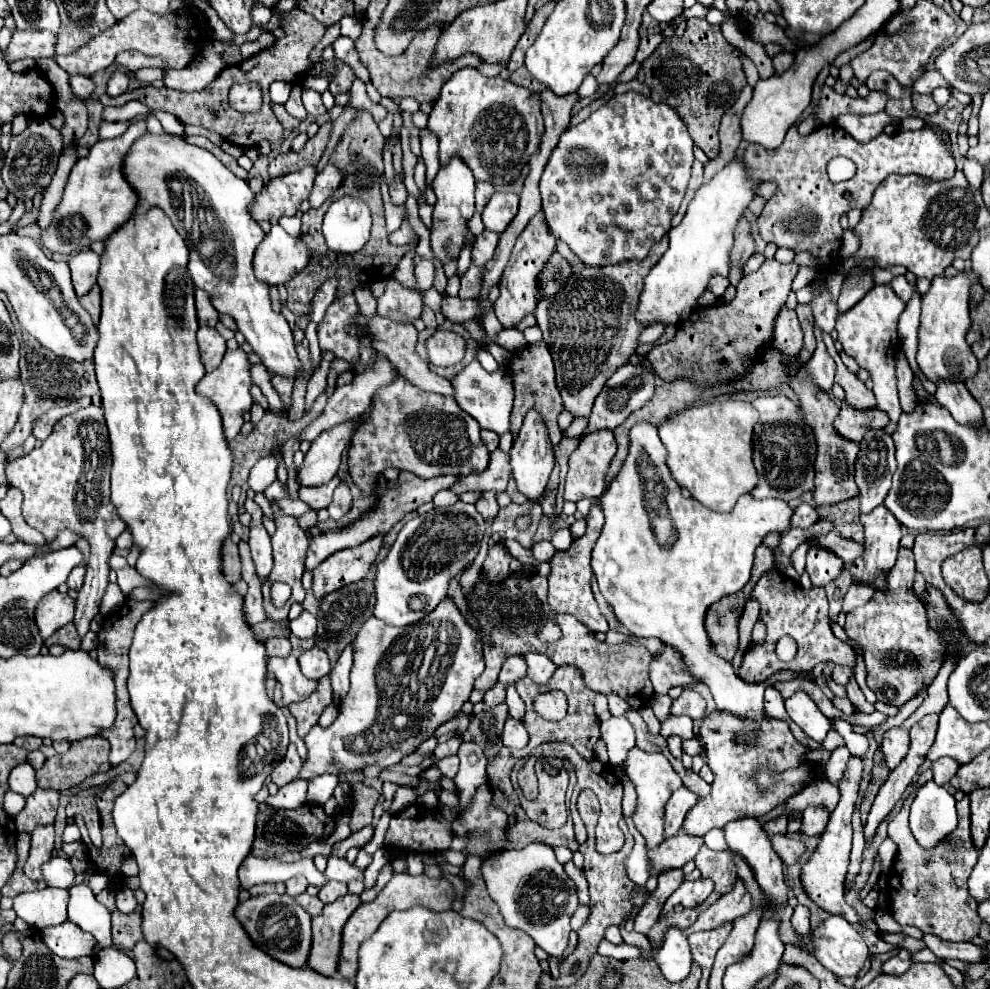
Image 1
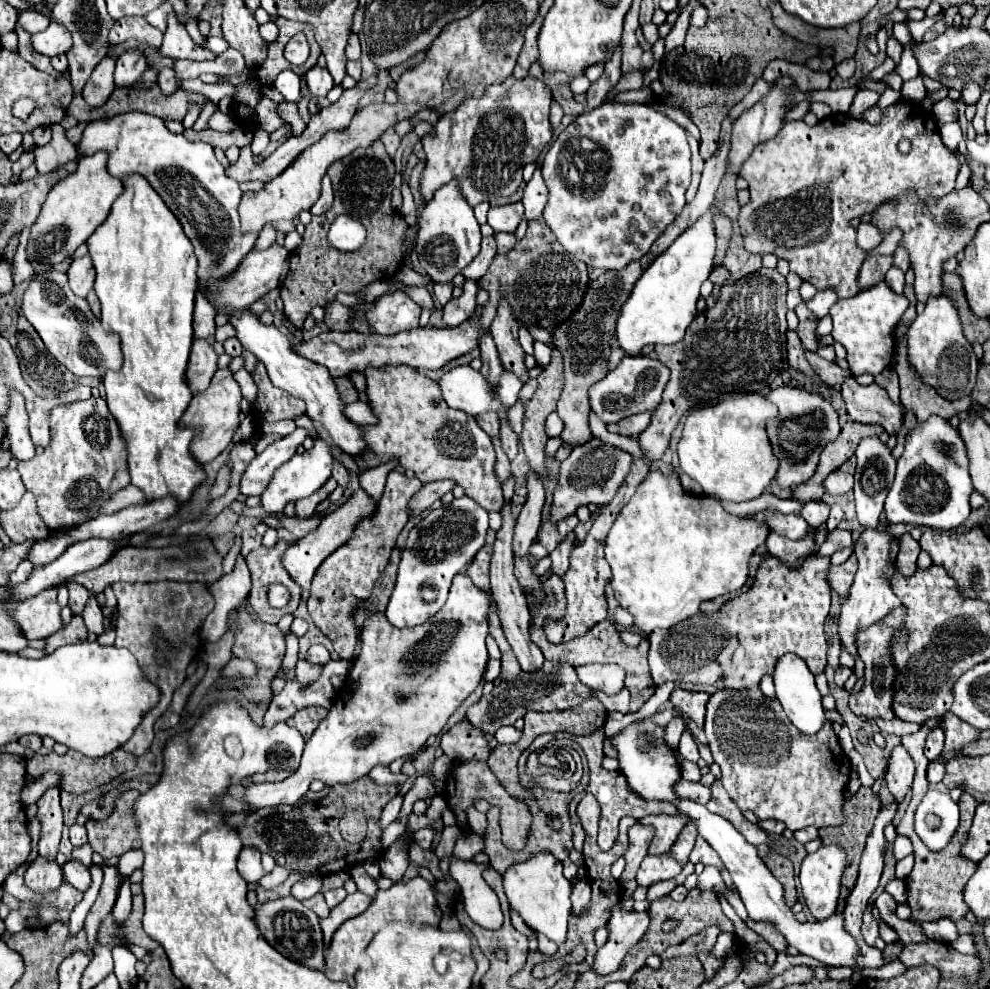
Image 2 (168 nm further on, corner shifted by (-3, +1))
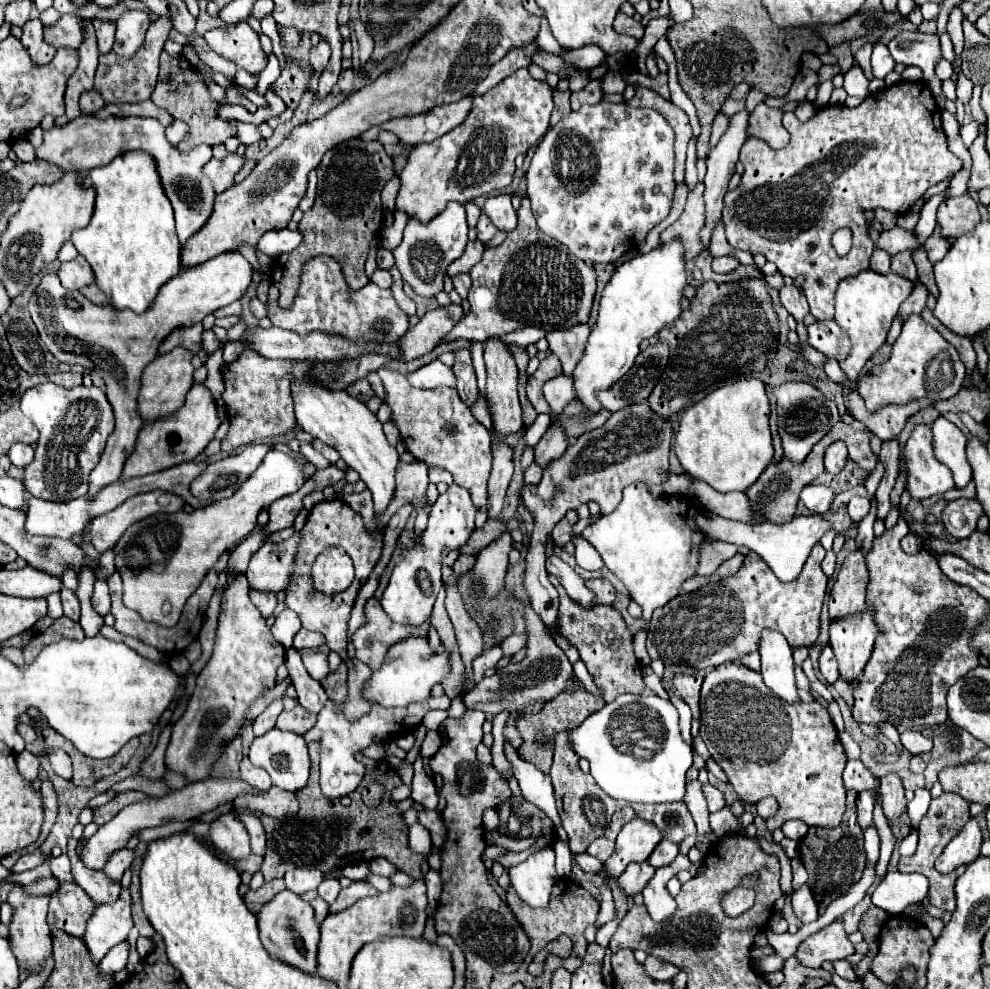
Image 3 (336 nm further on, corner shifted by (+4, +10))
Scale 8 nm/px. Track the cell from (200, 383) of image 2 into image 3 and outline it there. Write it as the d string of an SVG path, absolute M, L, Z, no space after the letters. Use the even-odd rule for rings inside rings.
M179 346L163 356L157 356L149 366L147 370L143 372L143 380L141 380L141 392L139 392L139 414L147 420L147 422L153 422L157 420L159 416L167 416L175 410L179 410L185 402L185 396L187 392L191 390L193 386L193 374L195 374L195 368L193 368L193 354Z

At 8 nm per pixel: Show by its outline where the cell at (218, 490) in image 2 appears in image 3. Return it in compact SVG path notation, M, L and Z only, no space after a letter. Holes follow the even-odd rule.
M155 490L155 492L147 492L147 494L137 494L133 498L127 498L119 508L107 512L107 514L101 514L99 518L93 518L91 524L89 524L89 530L87 534L75 534L75 538L71 538L71 542L75 546L83 546L85 542L85 536L89 536L89 542L91 546L95 546L95 550L99 554L103 554L105 550L111 550L115 548L115 544L119 542L119 538L125 534L125 530L129 526L133 526L135 522L141 522L145 520L147 516L155 516L155 514L167 514L167 512L181 512L185 506L185 500L179 498L177 494L171 494L171 492L161 492L161 490Z

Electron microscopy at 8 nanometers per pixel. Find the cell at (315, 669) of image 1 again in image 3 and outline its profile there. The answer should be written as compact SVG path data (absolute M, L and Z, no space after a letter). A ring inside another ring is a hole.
M305 628L299 630L299 634L295 636L293 640L293 646L299 650L299 648L319 648L325 644L325 638L317 632L307 632Z

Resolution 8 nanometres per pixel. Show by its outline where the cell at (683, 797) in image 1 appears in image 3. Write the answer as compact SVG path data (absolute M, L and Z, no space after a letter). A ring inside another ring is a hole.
M639 816L629 820L617 836L617 846L613 856L605 862L609 876L611 878L621 876L627 864L647 860L655 850L655 846L661 842L661 838L663 834L653 822L647 822Z

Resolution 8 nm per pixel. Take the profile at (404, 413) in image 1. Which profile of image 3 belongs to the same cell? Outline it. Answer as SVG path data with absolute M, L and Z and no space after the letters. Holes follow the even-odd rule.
M381 366L377 374L383 380L387 398L385 404L391 410L391 422L397 426L399 436L415 460L429 468L443 468L453 474L455 484L469 490L477 508L487 504L487 478L491 474L491 434L475 420L471 410L463 406L457 390L435 388L417 390L409 386L407 376Z

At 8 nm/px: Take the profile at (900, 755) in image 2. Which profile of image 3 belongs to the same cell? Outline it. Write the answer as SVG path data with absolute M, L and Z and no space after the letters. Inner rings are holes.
M893 772L881 778L881 796L883 796L883 812L887 820L895 820L901 812L905 812L905 796L901 778Z

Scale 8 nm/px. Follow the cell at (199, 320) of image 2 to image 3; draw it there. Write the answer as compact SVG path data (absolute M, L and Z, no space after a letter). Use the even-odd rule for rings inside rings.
M195 324L195 326L183 326L173 330L161 344L159 354L171 352L175 346L185 346L187 350L191 350L193 354L197 354L201 350L201 334L203 334L203 326Z

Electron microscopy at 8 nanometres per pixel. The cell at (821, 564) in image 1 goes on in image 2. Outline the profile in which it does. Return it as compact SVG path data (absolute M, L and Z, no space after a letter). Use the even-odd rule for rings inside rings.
M850 555L846 563L834 567L830 565L830 587L842 597L846 599L848 593L850 593L850 587L852 587L852 581L854 581L854 575L856 575L856 557Z

